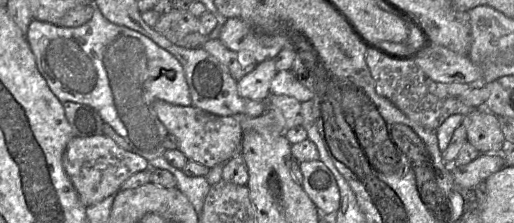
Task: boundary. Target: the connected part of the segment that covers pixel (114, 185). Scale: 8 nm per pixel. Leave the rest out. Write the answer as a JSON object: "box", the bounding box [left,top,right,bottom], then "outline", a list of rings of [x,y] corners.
{"box":[62,134,150,207],"outline":[[[103,134],[90,137],[72,137],[66,146],[62,161],[66,174],[86,207],[116,194],[129,177],[150,168],[149,161],[138,154],[120,148],[113,140]]]}

